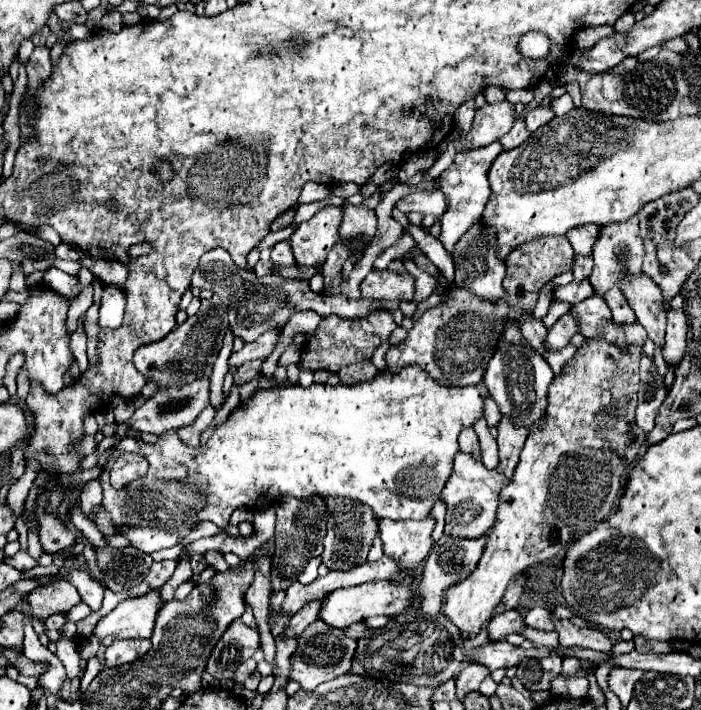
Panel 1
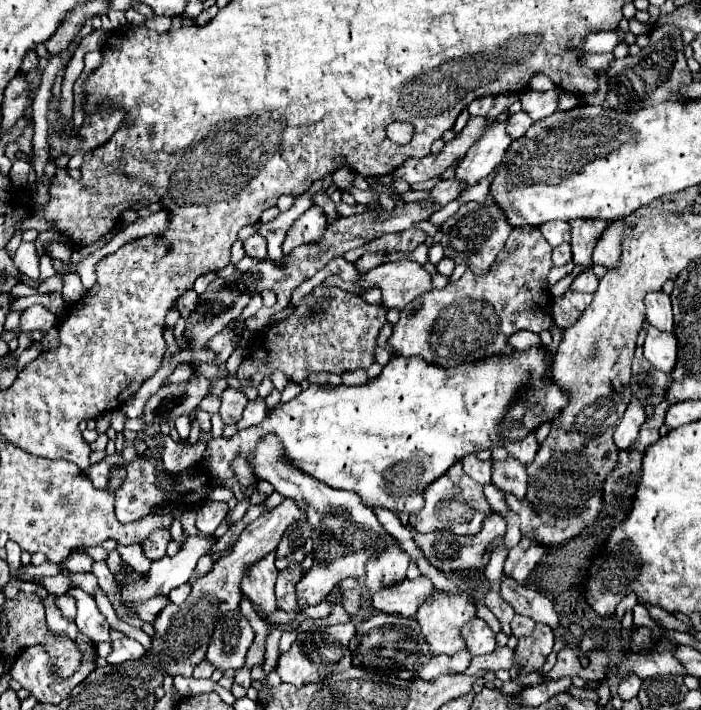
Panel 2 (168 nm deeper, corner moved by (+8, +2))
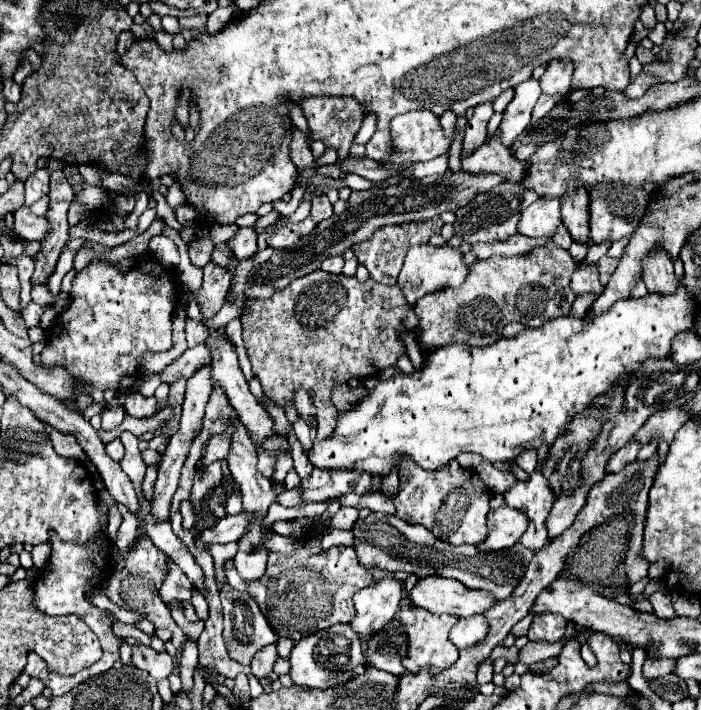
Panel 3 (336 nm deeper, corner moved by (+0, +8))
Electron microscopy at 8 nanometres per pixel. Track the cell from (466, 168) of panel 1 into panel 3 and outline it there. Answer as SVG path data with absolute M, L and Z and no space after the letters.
M535 78L525 80L523 84L519 84L515 88L515 96L509 102L509 106L505 108L503 122L501 122L501 138L503 138L505 146L511 146L515 136L519 136L519 132L525 130L539 96L541 96L539 80L535 80Z

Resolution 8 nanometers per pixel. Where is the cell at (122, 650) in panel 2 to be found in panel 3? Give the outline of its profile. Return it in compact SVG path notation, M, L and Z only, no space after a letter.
M149 646L133 648L133 666L149 672L157 682L167 678L173 670L173 658L167 652L155 652Z

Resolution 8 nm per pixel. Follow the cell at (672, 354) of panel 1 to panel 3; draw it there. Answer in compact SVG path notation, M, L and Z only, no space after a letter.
M653 250L643 260L643 282L649 292L673 294L677 290L677 278L673 274L673 262L663 250Z

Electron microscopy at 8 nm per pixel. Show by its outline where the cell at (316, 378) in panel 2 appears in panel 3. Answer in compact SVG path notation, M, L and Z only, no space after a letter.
M339 384L333 388L333 404L337 406L339 412L347 410L347 408L353 408L355 404L359 404L359 400L363 400L363 396L367 396L367 390L351 390L347 384Z

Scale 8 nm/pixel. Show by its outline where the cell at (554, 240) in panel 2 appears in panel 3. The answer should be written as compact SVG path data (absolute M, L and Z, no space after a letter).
M539 200L523 210L519 220L517 234L537 238L537 236L553 236L555 230L561 226L561 212L559 200Z

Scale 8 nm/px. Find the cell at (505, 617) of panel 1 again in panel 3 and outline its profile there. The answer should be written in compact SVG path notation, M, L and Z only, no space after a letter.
M471 616L471 618L459 620L455 628L451 628L451 642L457 648L469 648L481 642L485 636L487 636L485 616Z

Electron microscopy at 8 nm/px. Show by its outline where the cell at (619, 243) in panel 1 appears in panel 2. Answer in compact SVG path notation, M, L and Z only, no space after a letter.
M573 220L571 222L571 248L573 262L581 268L593 268L591 254L595 250L595 242L599 242L599 234L607 228L609 222L603 220Z

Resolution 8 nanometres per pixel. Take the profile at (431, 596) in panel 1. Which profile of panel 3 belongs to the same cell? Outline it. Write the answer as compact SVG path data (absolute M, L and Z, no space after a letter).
M507 506L489 510L489 536L477 548L481 552L497 552L509 548L521 540L521 534L527 530L527 516L519 510Z

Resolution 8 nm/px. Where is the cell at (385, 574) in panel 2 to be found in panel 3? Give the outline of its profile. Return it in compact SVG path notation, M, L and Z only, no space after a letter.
M383 578L369 588L359 590L353 596L355 618L349 622L355 628L355 634L369 638L393 620L403 600L403 582L395 578Z

